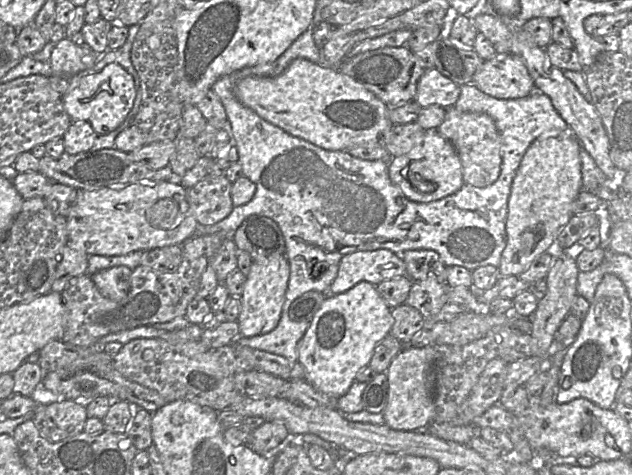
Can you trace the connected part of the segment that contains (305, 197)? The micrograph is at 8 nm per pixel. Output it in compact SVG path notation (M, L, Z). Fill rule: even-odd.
M308 28L275 61L245 67L222 76L212 86L220 98L231 124L235 146L238 151L238 163L242 166L243 176L256 185L256 192L251 201L235 206L232 212L214 225L200 225L193 236L210 235L217 232L233 233L242 222L251 215L271 218L279 226L285 239L286 258L290 265L290 277L285 294L280 321L276 328L264 335L253 337L238 336L234 345L247 346L266 351L291 362L298 361L297 345L306 333L310 322L297 323L290 318L290 306L305 292L318 291L327 293L336 278L339 263L343 256L356 251L388 249L394 253L406 250L425 249L438 253L445 266L461 266L469 271L486 265L499 267L502 252L506 246L506 219L508 201L516 172L524 154L537 139L556 137L570 133L569 126L554 108L550 98L538 90L517 99L498 99L479 90L473 84L460 86L460 95L454 107L461 112L482 113L490 116L501 138L502 164L497 180L486 187L478 188L464 184L455 193L441 199L418 203L405 197L388 175L389 162L382 160L368 161L351 156L348 151L330 151L322 149L306 140L290 135L280 127L261 118L255 111L243 105L236 96L238 81L247 76L275 77L281 74L297 58L305 58L313 63L322 64L321 49L313 39L314 28Z

